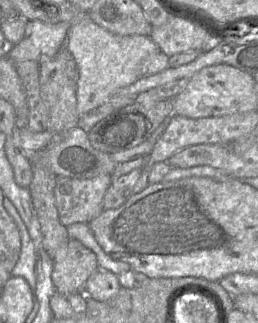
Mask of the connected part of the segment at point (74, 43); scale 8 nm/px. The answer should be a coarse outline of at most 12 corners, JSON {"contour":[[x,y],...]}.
{"contour":[[89,16],[71,23],[65,48],[78,69],[86,114],[141,76],[160,48]]}

